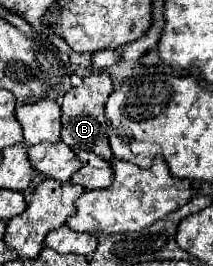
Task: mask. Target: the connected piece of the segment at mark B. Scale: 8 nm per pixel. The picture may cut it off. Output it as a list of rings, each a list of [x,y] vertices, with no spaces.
[[[93,72],[91,76],[83,78],[83,84],[79,88],[71,88],[63,96],[61,104],[61,118],[63,118],[63,130],[61,140],[73,150],[87,150],[95,152],[101,158],[113,160],[113,152],[107,138],[107,120],[105,120],[105,102],[111,94],[111,78],[109,72]]]

